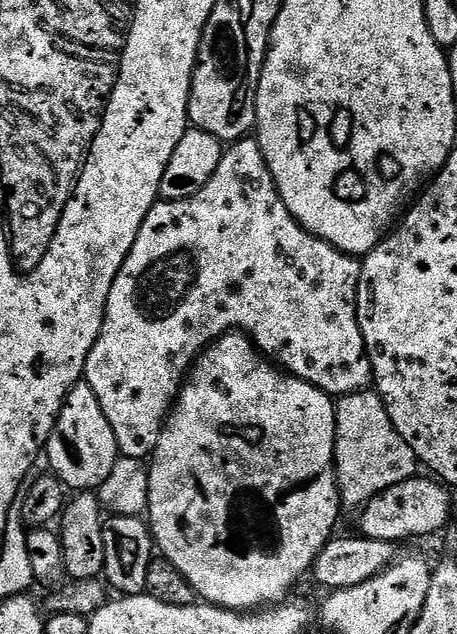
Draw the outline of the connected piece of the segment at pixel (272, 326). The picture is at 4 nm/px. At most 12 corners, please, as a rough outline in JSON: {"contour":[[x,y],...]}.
{"contour":[[257,140],[150,208],[86,360],[149,458],[196,358],[247,334],[335,398],[374,379],[357,256]]}

